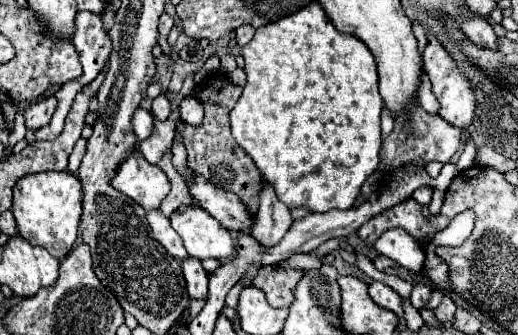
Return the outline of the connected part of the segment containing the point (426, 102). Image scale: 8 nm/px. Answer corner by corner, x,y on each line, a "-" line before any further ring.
425,71
421,73
421,83
417,85
417,101
429,113
437,113
439,111
439,103
435,99
435,95
431,93
431,83
429,83
429,77
425,75

